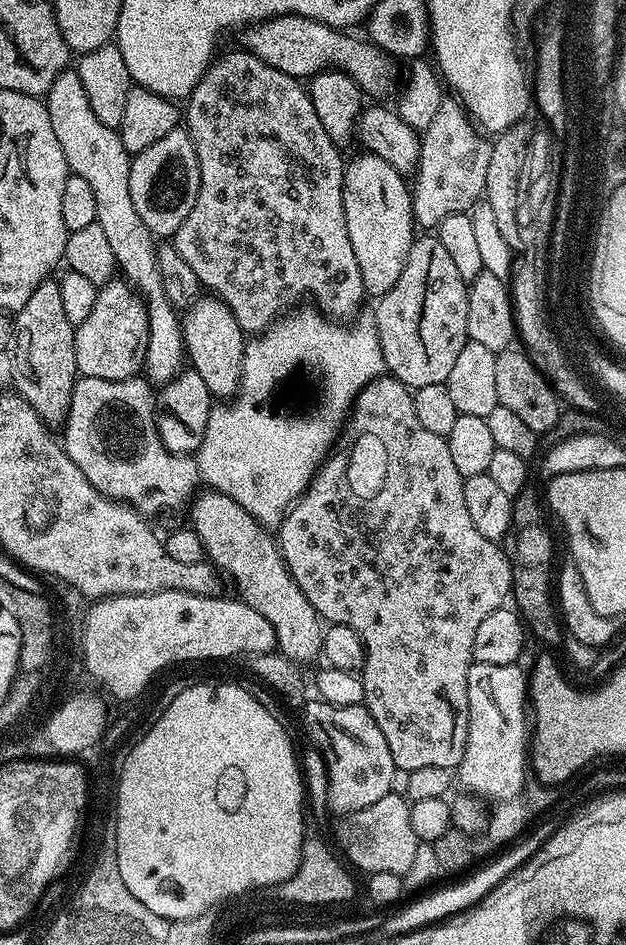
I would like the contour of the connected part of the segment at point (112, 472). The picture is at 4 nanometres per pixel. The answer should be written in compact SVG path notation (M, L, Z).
M80 376L72 388L68 418L62 428L62 447L74 466L86 474L88 481L103 496L131 504L145 518L153 518L159 512L168 512L171 508L180 508L184 503L185 507L197 491L196 484L201 483L200 467L196 465L195 459L188 454L170 451L162 442L158 412L156 416L155 411L154 388L147 379L107 380Z

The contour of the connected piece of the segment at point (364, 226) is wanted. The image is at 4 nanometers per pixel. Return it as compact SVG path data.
M371 154L363 155L349 159L344 169L344 213L350 246L354 246L354 258L358 258L362 270L364 291L369 297L379 298L398 282L414 239L412 193L393 164Z

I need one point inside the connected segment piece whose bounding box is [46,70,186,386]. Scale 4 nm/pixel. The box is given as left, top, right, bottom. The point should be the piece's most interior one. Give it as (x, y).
(94, 152)

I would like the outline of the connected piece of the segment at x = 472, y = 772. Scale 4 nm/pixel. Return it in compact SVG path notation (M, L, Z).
M473 663L468 671L468 681L466 682L466 694L468 695L468 729L466 730L466 750L462 754L462 762L458 769L458 782L469 788L473 797L481 801L487 800L510 800L523 791L526 784L526 728L524 732L524 712L526 716L526 697L530 692L530 684L526 679L526 672L520 669L519 663L507 664L506 666L490 666L489 664Z

